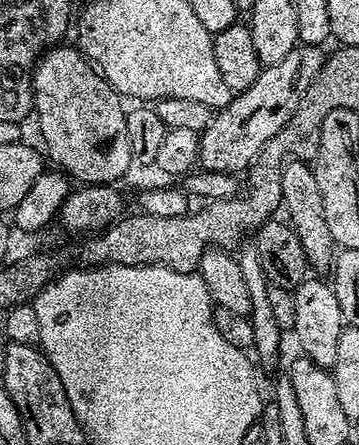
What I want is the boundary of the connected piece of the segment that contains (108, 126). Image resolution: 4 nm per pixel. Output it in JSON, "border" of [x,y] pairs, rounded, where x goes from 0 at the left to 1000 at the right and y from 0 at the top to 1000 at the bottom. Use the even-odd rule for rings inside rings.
{"border":[[[150,103],[103,137],[92,166],[97,263],[125,312],[123,339],[148,348],[167,384],[206,407],[240,413],[315,413],[373,366],[365,319],[354,310],[354,249],[340,218],[315,204],[281,164],[234,130],[212,106]]]}

